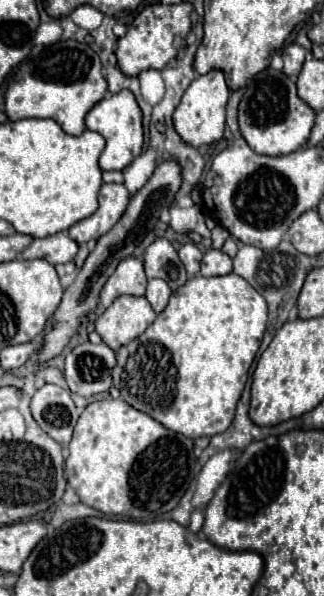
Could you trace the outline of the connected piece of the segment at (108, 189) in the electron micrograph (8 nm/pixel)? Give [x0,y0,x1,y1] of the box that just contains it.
[69,183,129,243]

